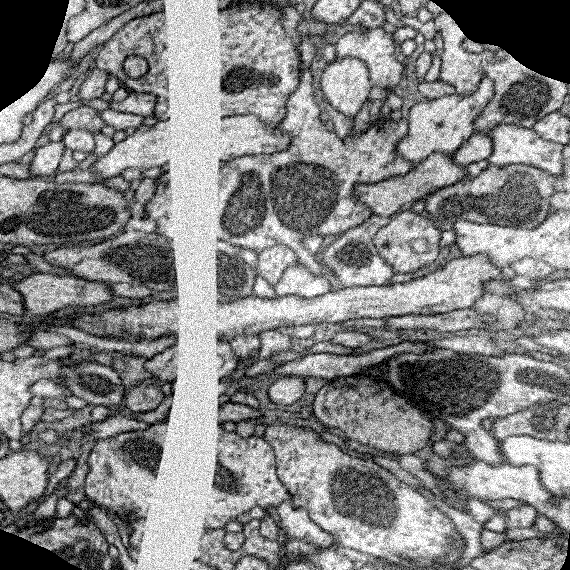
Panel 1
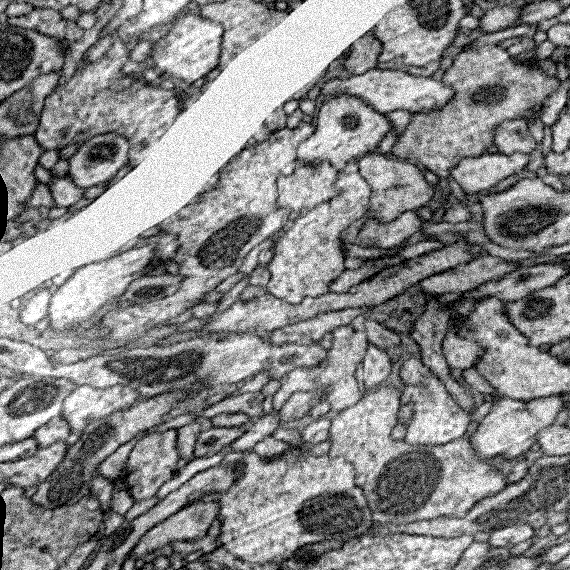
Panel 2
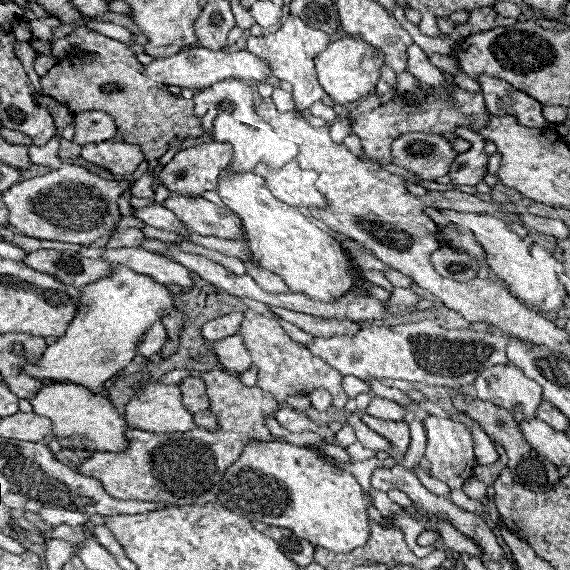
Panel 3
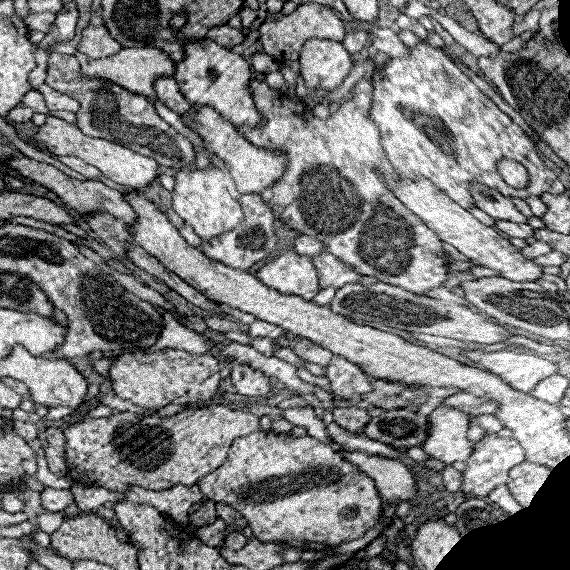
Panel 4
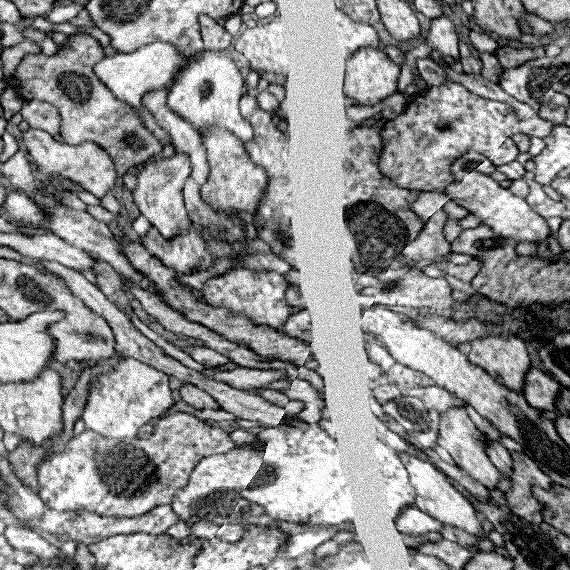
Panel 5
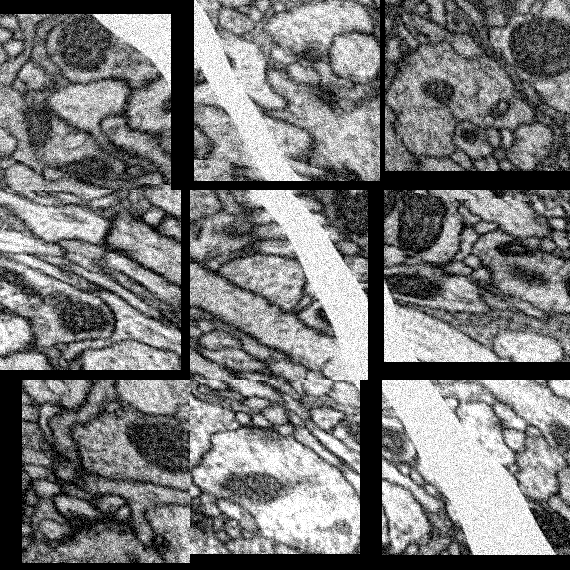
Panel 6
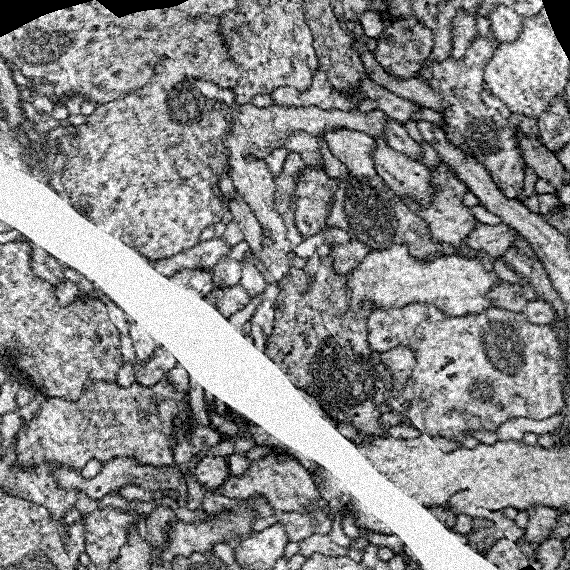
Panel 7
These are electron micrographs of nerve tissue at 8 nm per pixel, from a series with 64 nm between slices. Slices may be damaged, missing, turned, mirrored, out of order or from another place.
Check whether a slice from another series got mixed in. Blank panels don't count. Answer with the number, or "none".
7

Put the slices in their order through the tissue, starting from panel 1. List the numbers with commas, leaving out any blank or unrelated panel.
1, 4, 6, 5, 2, 3

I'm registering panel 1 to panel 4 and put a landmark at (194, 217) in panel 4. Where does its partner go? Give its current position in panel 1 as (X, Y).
(416, 253)

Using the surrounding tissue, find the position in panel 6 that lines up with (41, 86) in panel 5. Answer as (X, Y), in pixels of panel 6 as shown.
(3, 115)

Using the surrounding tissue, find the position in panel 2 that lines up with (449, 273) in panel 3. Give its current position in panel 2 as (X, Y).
(166, 292)

